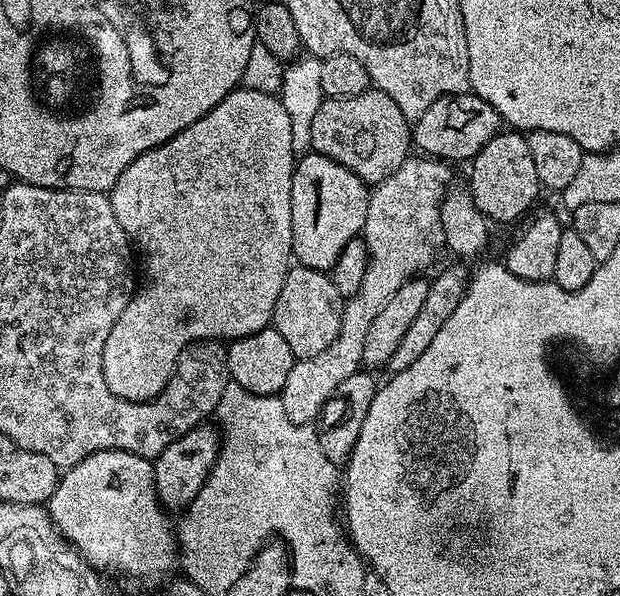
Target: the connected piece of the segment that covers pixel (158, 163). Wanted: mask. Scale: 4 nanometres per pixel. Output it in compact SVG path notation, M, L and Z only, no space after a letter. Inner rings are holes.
M241 86L224 96L203 118L184 128L179 135L171 137L166 144L161 144L137 156L125 167L123 174L119 174L115 186L108 193L109 201L115 210L115 218L119 218L119 226L123 226L130 241L136 245L139 252L141 247L141 252L145 255L145 289L138 296L136 293L126 303L125 309L111 326L111 334L107 334L107 342L103 346L103 378L109 389L119 398L140 402L158 396L164 390L166 382L173 376L177 359L194 342L209 342L214 338L221 338L217 336L236 338L255 334L259 330L270 327L275 302L279 298L279 290L283 290L283 282L290 270L293 254L291 182L294 167L291 122L287 119L287 110L283 110L280 99L268 92L256 92Z

